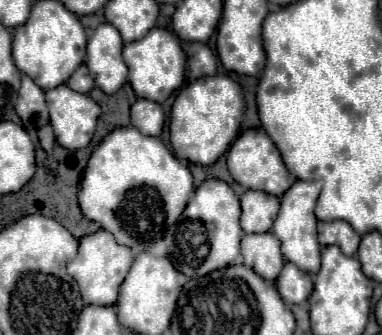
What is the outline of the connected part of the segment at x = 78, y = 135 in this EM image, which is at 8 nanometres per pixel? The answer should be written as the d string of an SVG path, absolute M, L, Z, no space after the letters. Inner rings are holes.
M66 84L46 90L44 94L56 142L70 150L86 148L100 116L98 104L86 94L72 92Z

